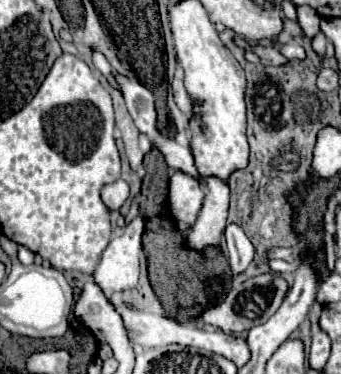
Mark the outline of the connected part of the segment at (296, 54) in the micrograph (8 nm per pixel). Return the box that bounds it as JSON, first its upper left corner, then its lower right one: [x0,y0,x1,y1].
[279,44,305,60]

